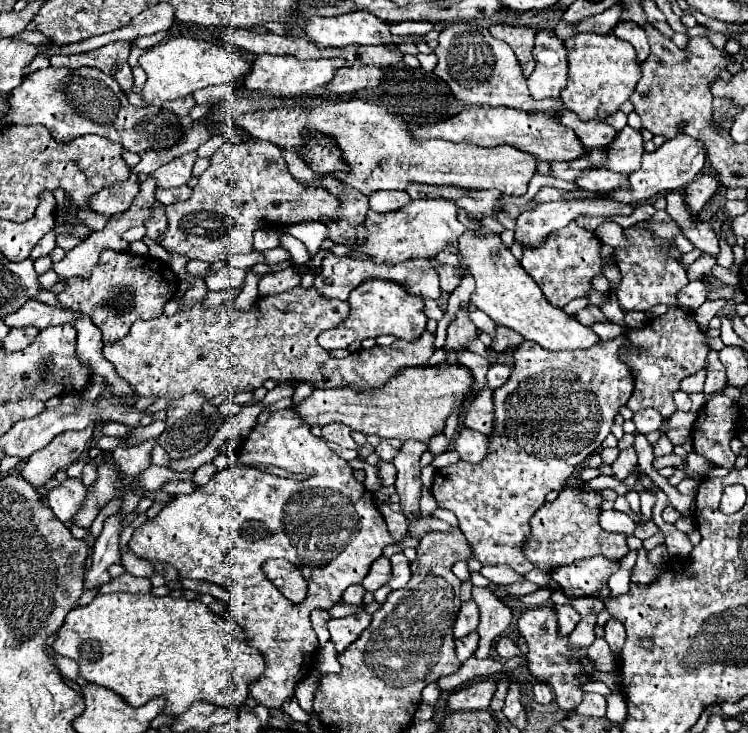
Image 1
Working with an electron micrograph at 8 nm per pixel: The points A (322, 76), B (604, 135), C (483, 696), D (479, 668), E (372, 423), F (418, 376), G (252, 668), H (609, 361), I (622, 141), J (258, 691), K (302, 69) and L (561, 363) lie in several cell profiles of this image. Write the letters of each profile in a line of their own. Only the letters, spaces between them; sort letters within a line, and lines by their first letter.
A K
B
C
D
E F
G
H L
I
J

